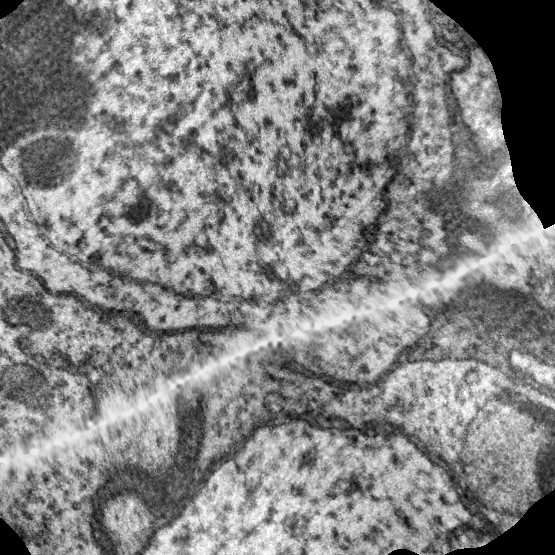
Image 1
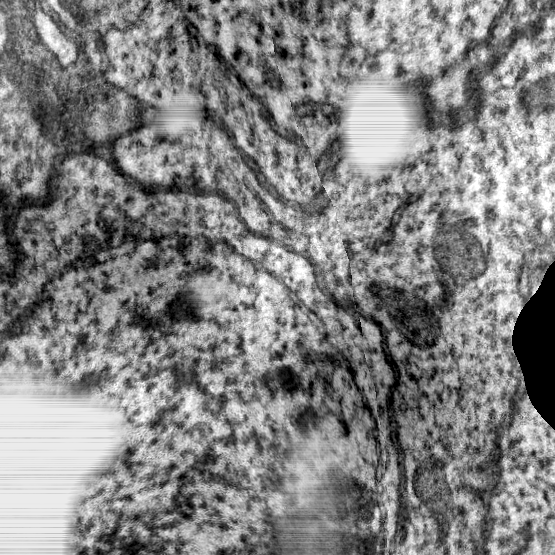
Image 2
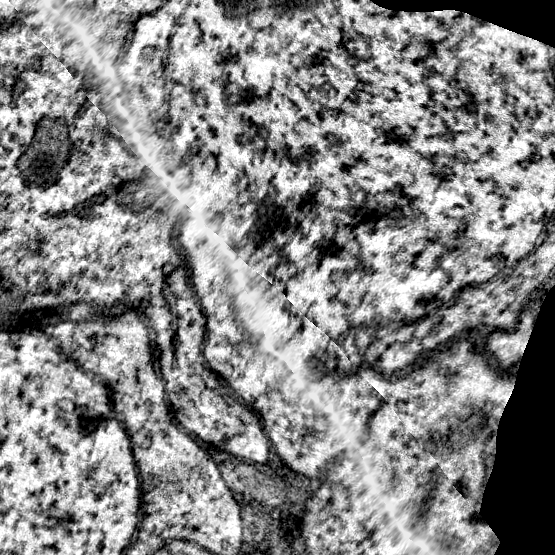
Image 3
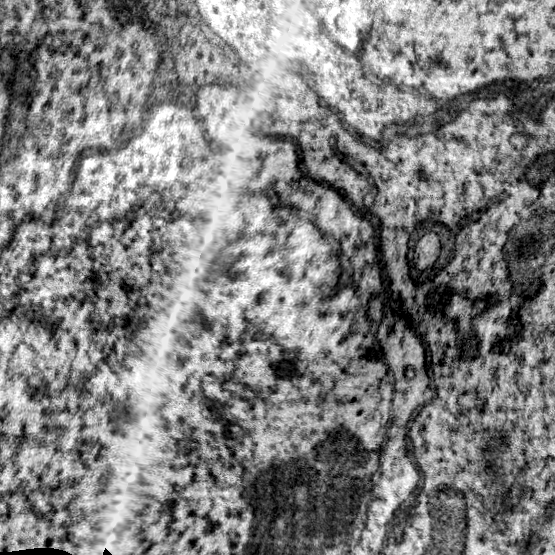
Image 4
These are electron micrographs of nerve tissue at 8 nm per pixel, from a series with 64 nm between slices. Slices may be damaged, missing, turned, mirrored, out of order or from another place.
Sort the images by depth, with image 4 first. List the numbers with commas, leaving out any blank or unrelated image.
4, 3, 2, 1

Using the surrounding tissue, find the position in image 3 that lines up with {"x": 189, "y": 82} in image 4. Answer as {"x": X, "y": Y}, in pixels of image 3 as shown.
{"x": 268, "y": 472}

